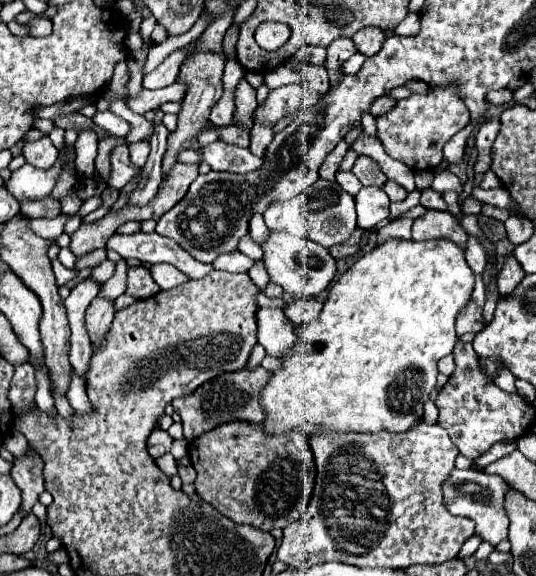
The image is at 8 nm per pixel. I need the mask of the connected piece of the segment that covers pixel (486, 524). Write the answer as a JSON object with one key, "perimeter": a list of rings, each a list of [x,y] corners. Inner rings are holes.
{"perimeter":[[[453,470],[443,482],[443,504],[453,516],[467,516],[475,520],[475,534],[479,534],[481,540],[489,542],[491,546],[497,546],[501,540],[507,538],[507,528],[509,528],[509,522],[503,514],[503,500],[507,494],[507,486],[509,484],[501,476],[491,476],[491,474],[477,472],[477,470],[475,472],[473,470]],[[465,484],[477,484],[481,492],[487,492],[487,494],[483,498],[473,496],[473,494],[463,494],[461,488]]]}

